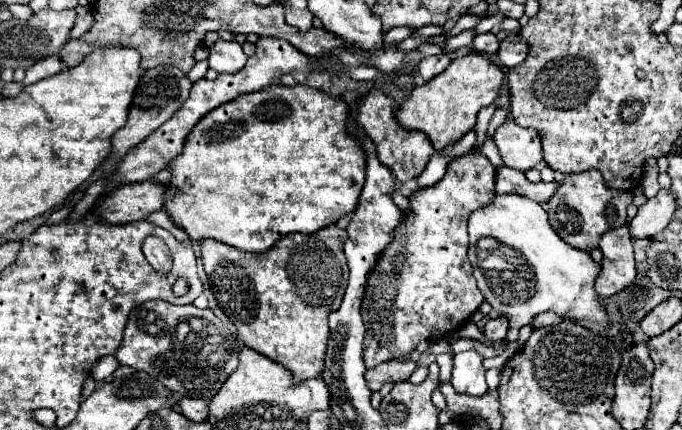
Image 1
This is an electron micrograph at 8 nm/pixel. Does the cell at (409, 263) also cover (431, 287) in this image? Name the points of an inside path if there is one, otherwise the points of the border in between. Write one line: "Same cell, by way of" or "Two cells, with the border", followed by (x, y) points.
Same cell, by way of (410, 288)

